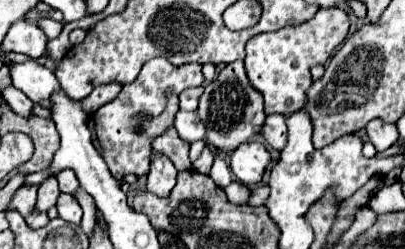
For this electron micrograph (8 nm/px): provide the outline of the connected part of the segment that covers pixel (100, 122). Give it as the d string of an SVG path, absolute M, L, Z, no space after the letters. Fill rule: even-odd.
M153 58L143 64L141 74L135 82L123 86L119 96L97 112L89 116L89 130L93 136L93 146L107 162L111 174L121 182L123 174L143 176L149 172L149 158L153 154L151 142L163 134L169 126L173 126L175 114L179 110L177 98L185 88L201 86L203 74L199 64L185 64L175 68L165 58Z

